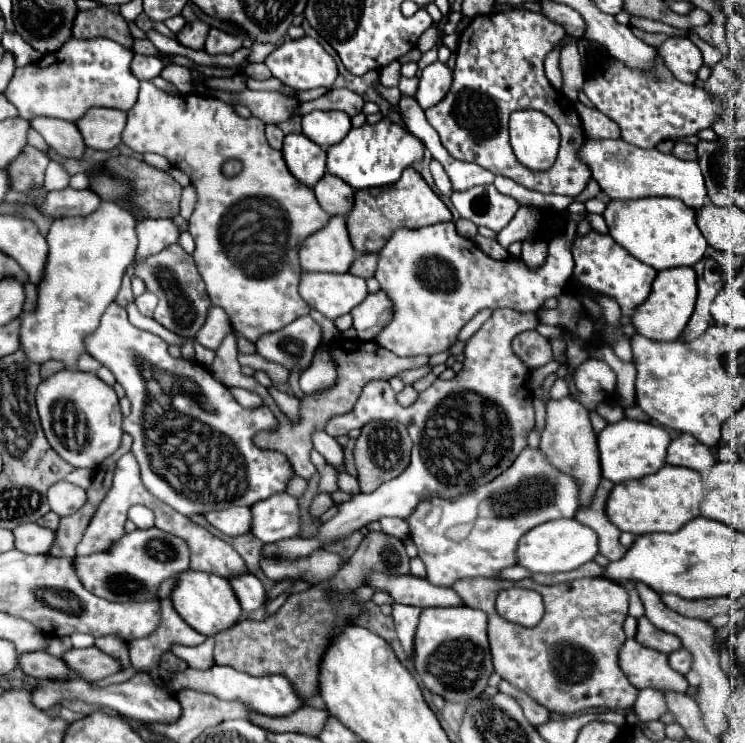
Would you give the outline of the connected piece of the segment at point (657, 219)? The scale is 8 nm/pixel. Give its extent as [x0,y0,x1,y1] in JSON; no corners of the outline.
[603,198,707,270]

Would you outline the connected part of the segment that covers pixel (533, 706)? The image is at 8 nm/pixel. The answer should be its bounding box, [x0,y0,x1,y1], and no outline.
[499,680,551,726]

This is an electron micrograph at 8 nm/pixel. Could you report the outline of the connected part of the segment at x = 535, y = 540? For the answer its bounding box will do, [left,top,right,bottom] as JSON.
[517,518,599,574]

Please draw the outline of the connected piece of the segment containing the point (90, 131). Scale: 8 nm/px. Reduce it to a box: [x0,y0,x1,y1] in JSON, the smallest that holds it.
[77,108,125,150]

